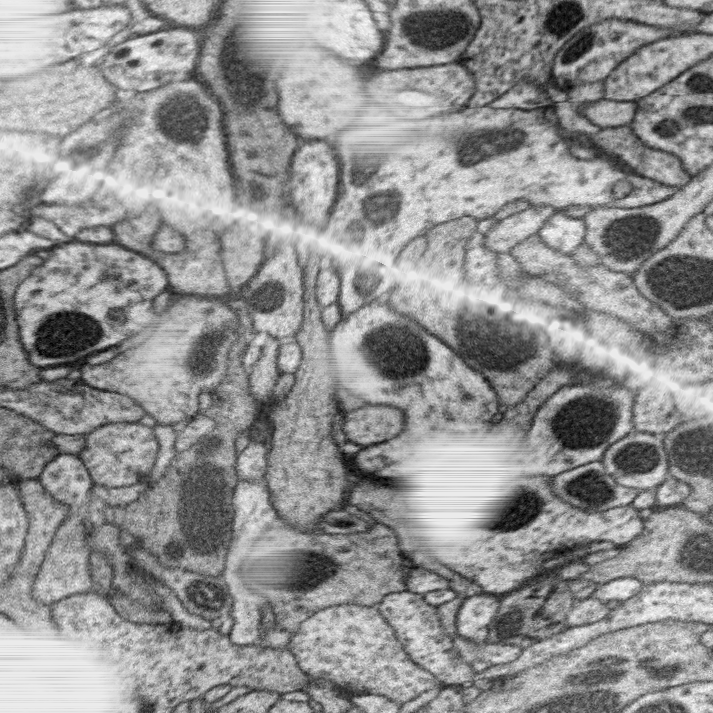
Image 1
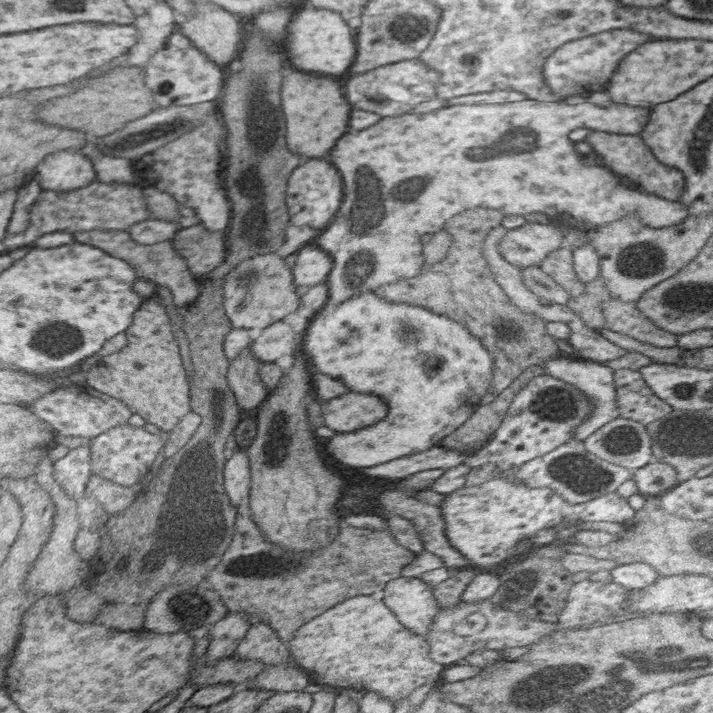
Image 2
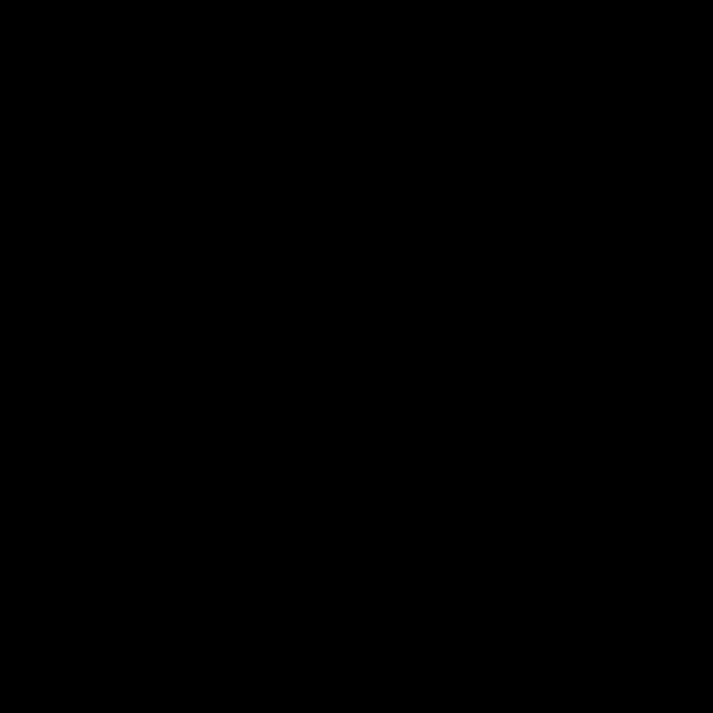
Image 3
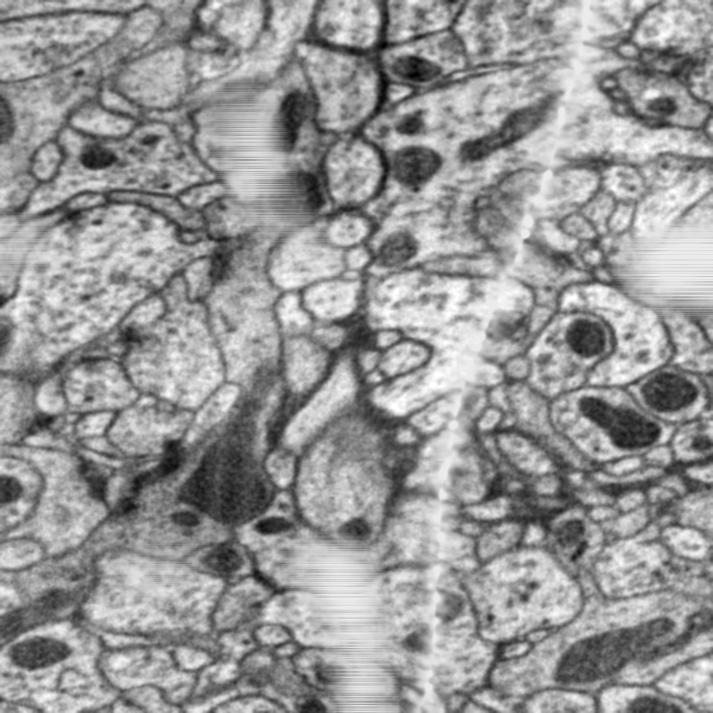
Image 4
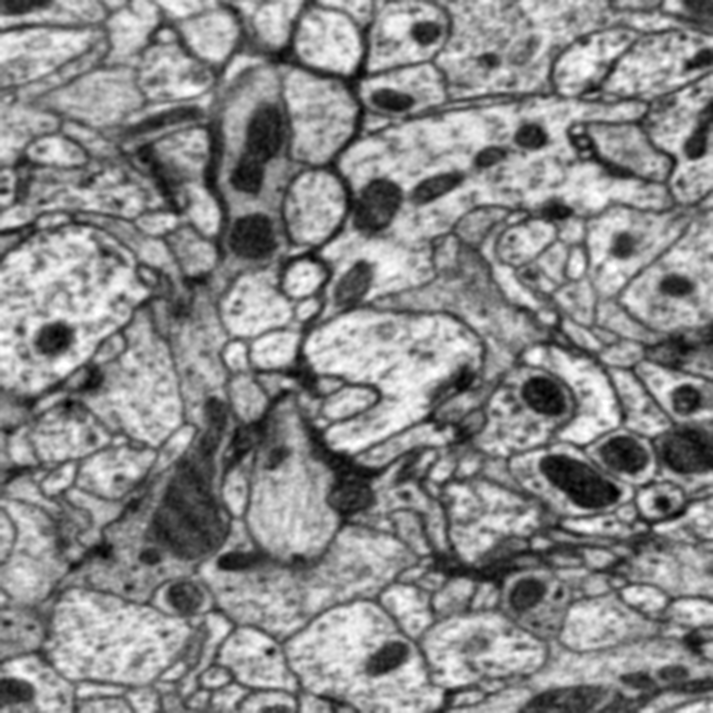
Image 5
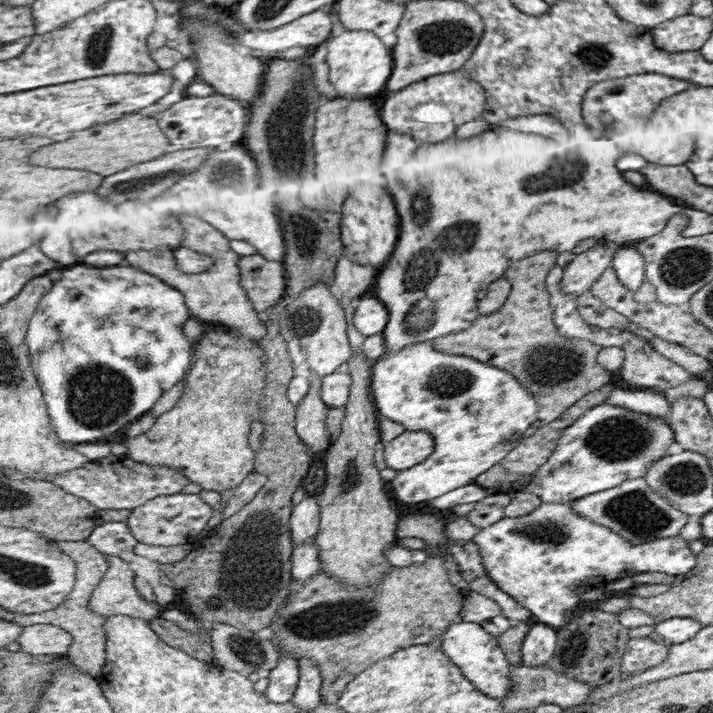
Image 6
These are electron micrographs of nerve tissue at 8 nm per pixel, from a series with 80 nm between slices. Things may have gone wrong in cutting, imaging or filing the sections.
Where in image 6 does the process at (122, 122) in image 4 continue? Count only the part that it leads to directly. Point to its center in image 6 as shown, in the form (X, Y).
(82, 209)

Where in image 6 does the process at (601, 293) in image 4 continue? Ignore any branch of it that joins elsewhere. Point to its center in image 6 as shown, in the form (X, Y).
(656, 405)

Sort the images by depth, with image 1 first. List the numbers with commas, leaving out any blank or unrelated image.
1, 6, 2, 5, 4

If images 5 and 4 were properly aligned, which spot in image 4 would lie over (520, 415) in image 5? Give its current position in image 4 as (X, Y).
(566, 361)

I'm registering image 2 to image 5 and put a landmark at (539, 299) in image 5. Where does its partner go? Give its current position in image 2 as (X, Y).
(544, 308)

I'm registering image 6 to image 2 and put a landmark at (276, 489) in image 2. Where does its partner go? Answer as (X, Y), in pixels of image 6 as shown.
(341, 537)

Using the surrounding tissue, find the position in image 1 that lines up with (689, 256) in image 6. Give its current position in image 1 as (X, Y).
(632, 227)

